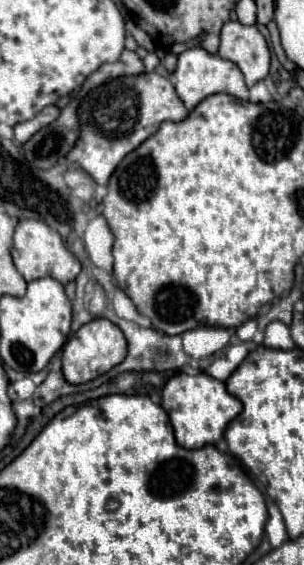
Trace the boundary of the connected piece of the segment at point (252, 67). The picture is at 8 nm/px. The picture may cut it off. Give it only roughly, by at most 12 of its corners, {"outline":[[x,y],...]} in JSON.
{"outline":[[228,21],[218,55],[248,87],[268,75],[270,51],[256,27]]}

